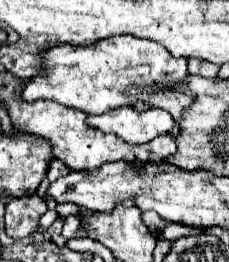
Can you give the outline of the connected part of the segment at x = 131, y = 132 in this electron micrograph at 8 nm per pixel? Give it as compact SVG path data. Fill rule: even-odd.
M116 107L102 115L88 115L86 123L104 133L114 133L128 143L146 143L174 129L174 119L164 109L134 111L132 107Z

